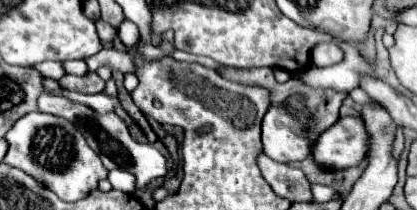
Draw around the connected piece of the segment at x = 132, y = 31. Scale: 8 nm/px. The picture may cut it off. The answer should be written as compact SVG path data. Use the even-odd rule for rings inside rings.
M124 19L118 27L118 37L126 47L131 47L140 39L138 27L128 19Z

